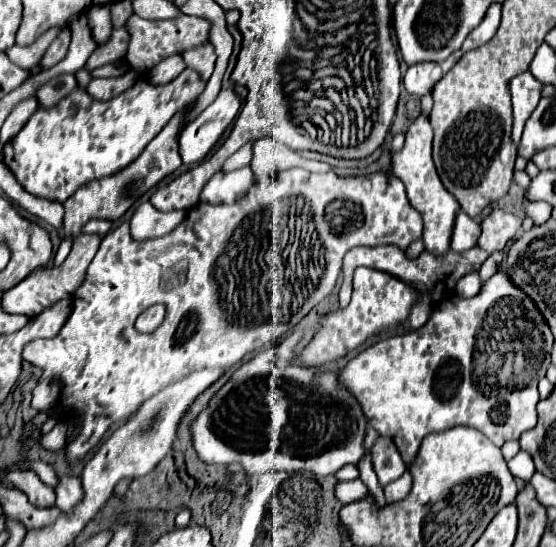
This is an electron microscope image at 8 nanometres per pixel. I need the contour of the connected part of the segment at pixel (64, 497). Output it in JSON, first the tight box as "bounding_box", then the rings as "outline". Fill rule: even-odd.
{"bounding_box":[55,475,83,511],"outline":[[[61,475],[57,485],[55,485],[55,495],[57,495],[55,505],[61,511],[71,511],[71,507],[75,507],[75,503],[79,503],[79,499],[83,497],[83,489],[81,489],[79,477]]]}

